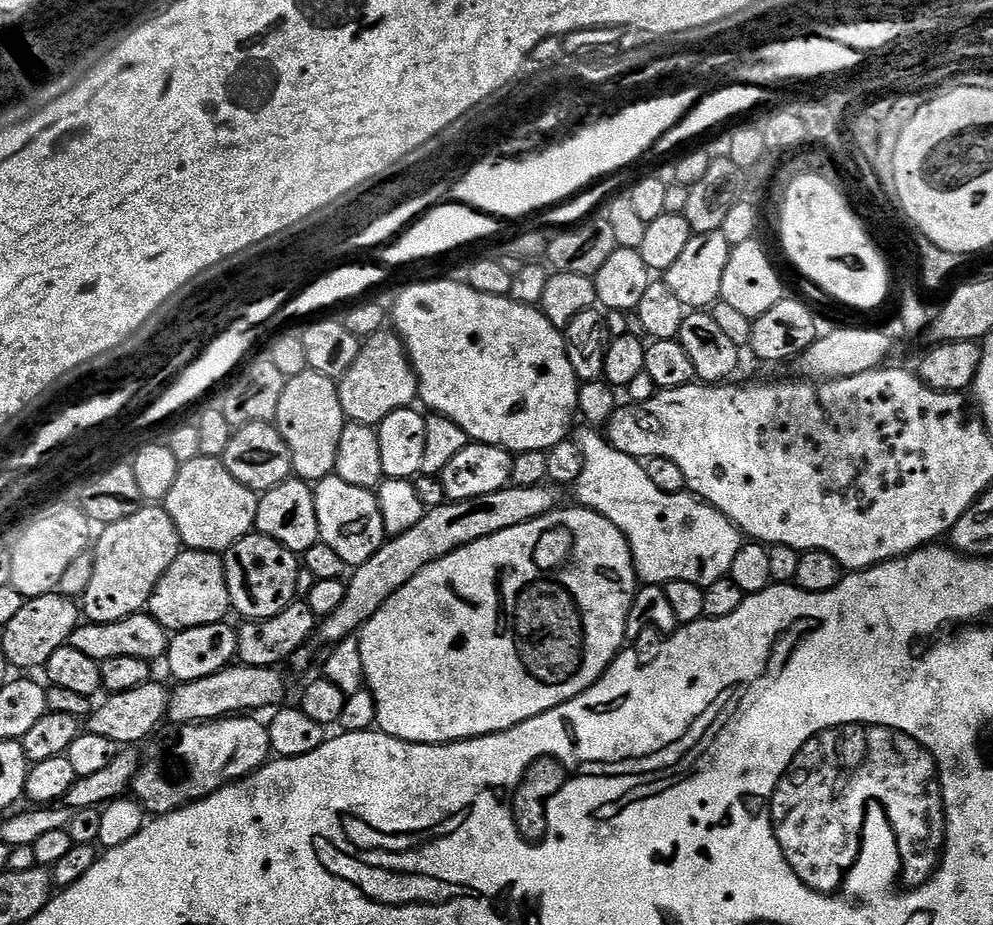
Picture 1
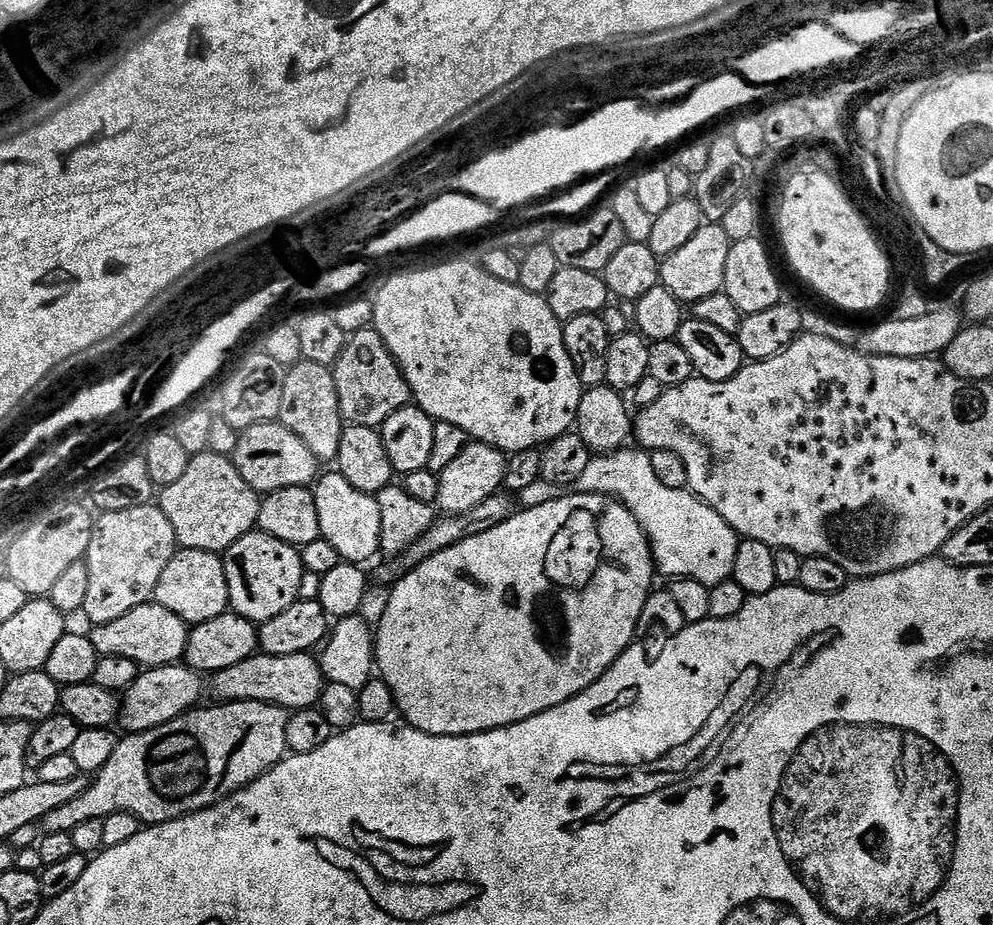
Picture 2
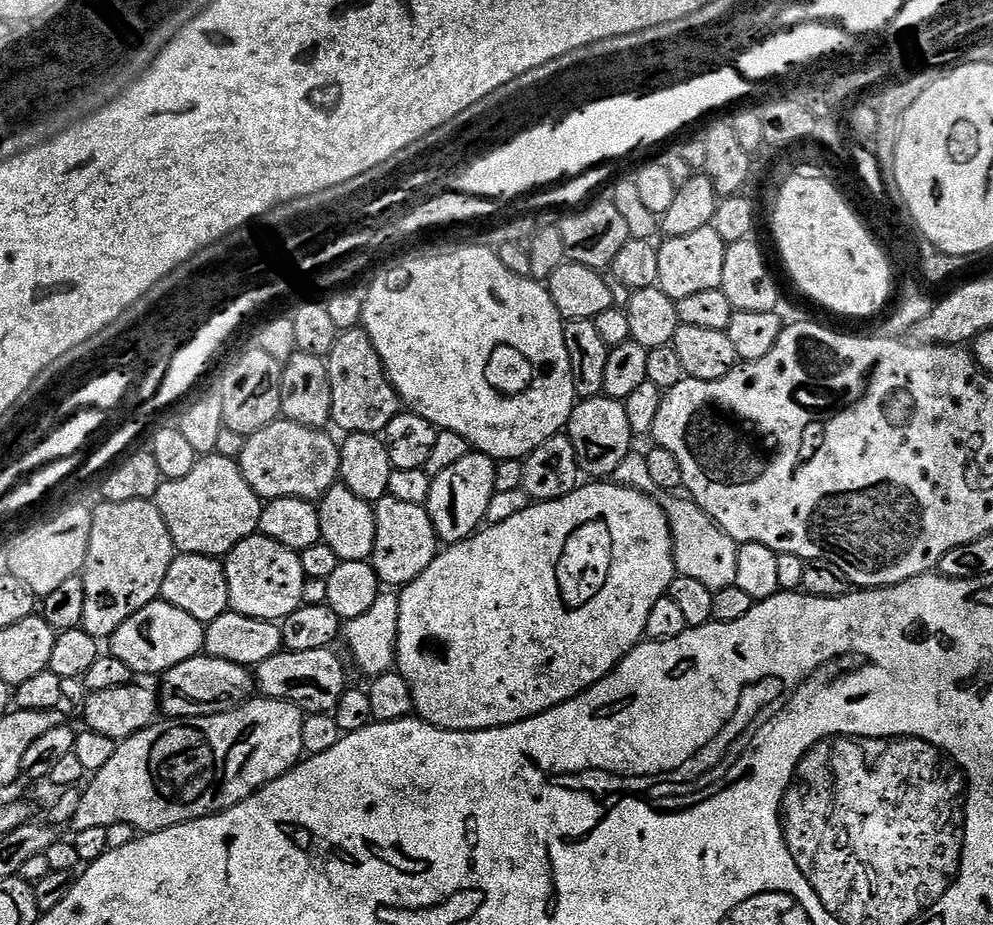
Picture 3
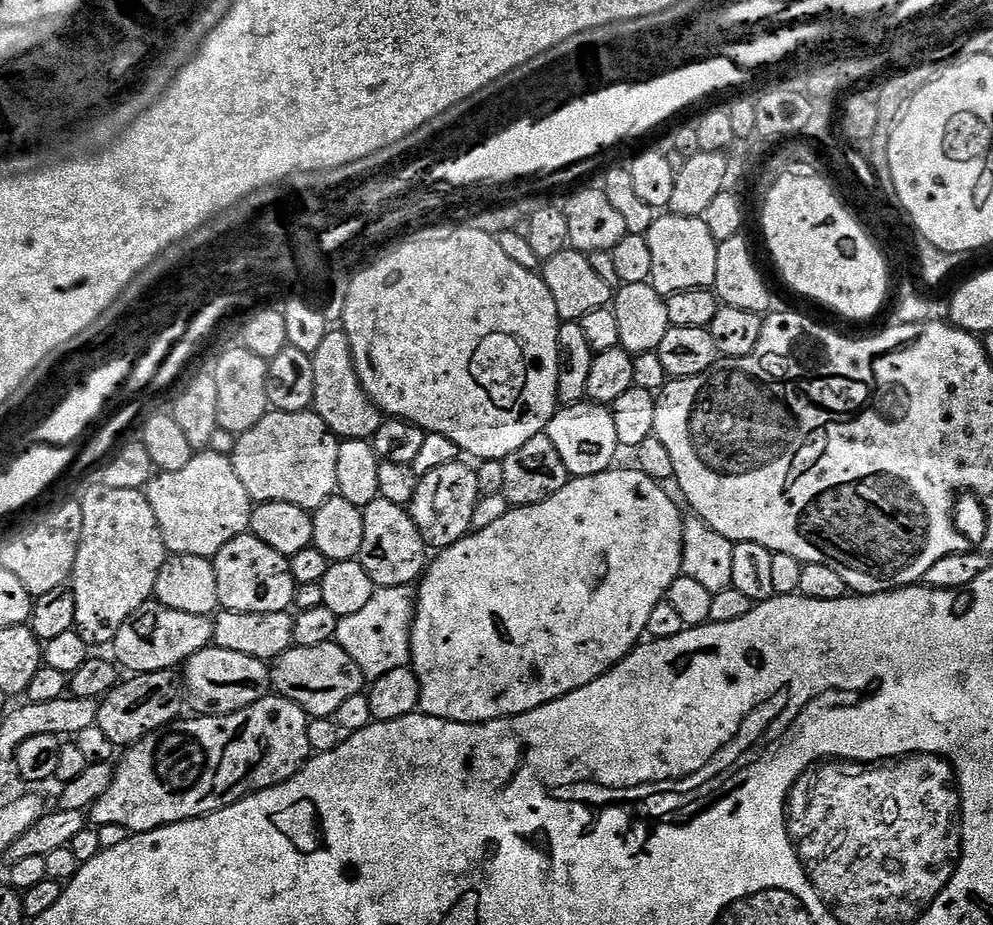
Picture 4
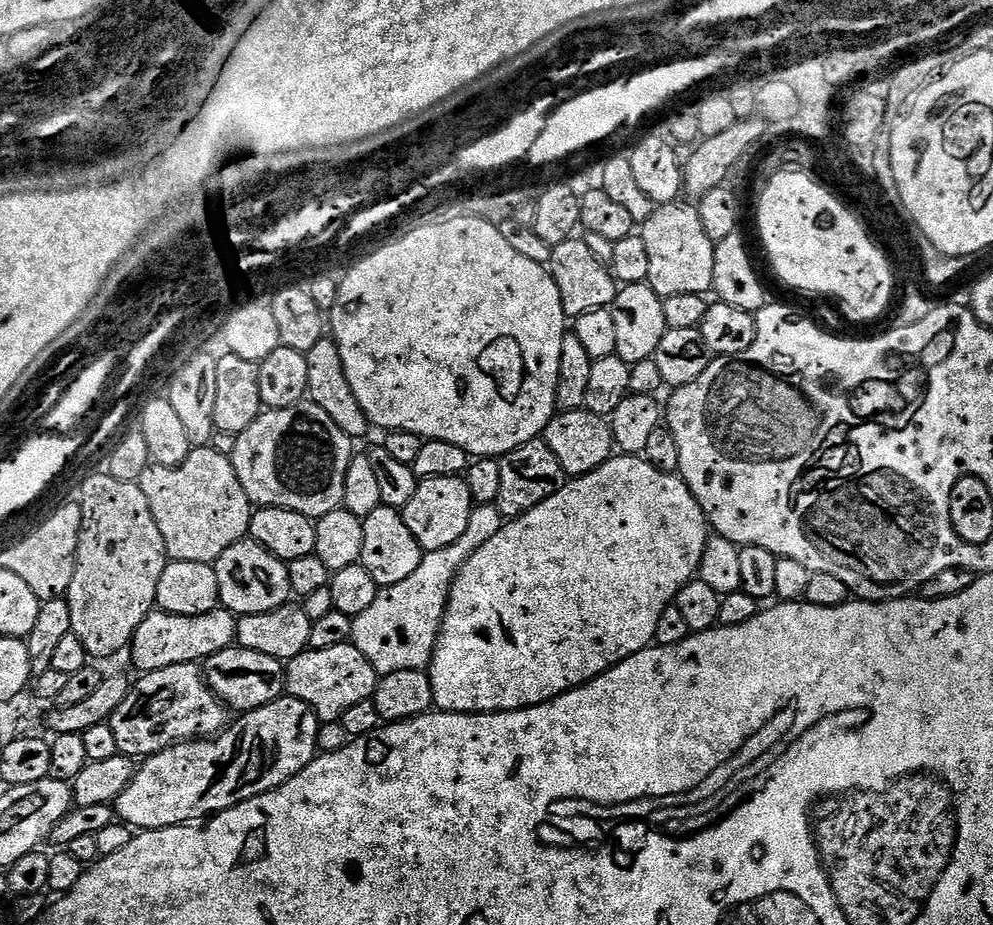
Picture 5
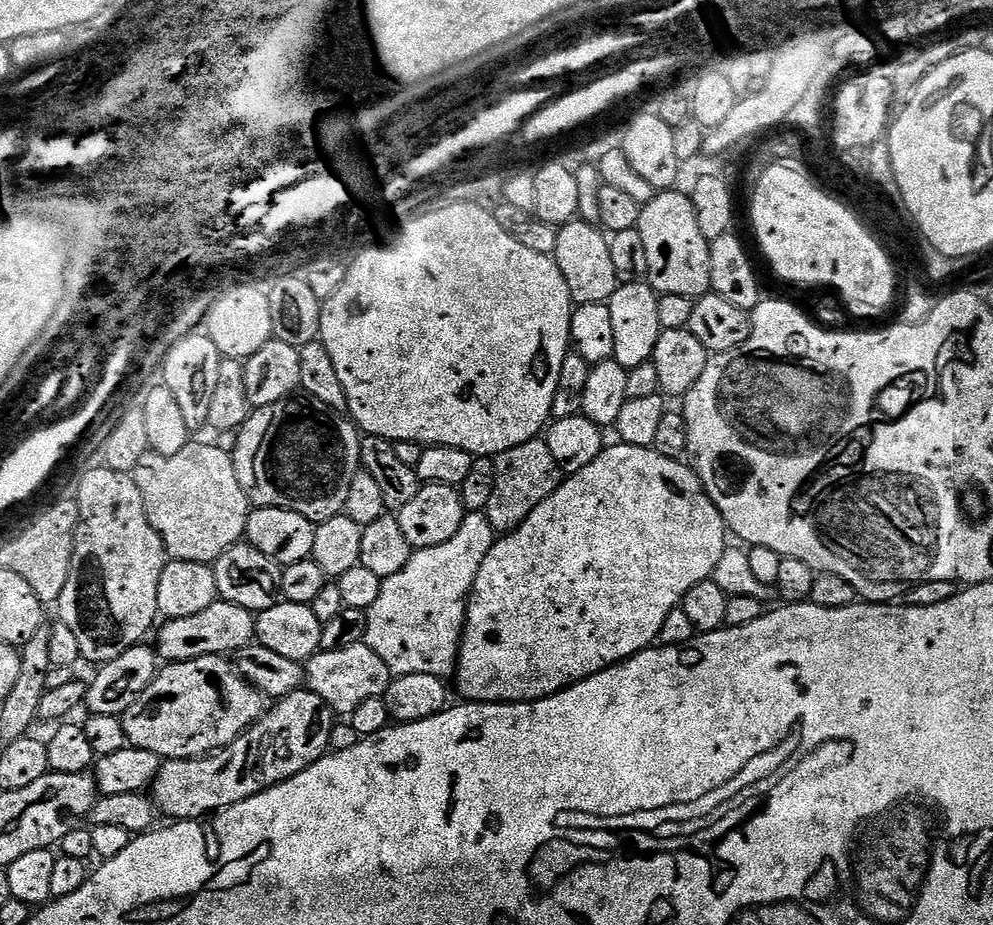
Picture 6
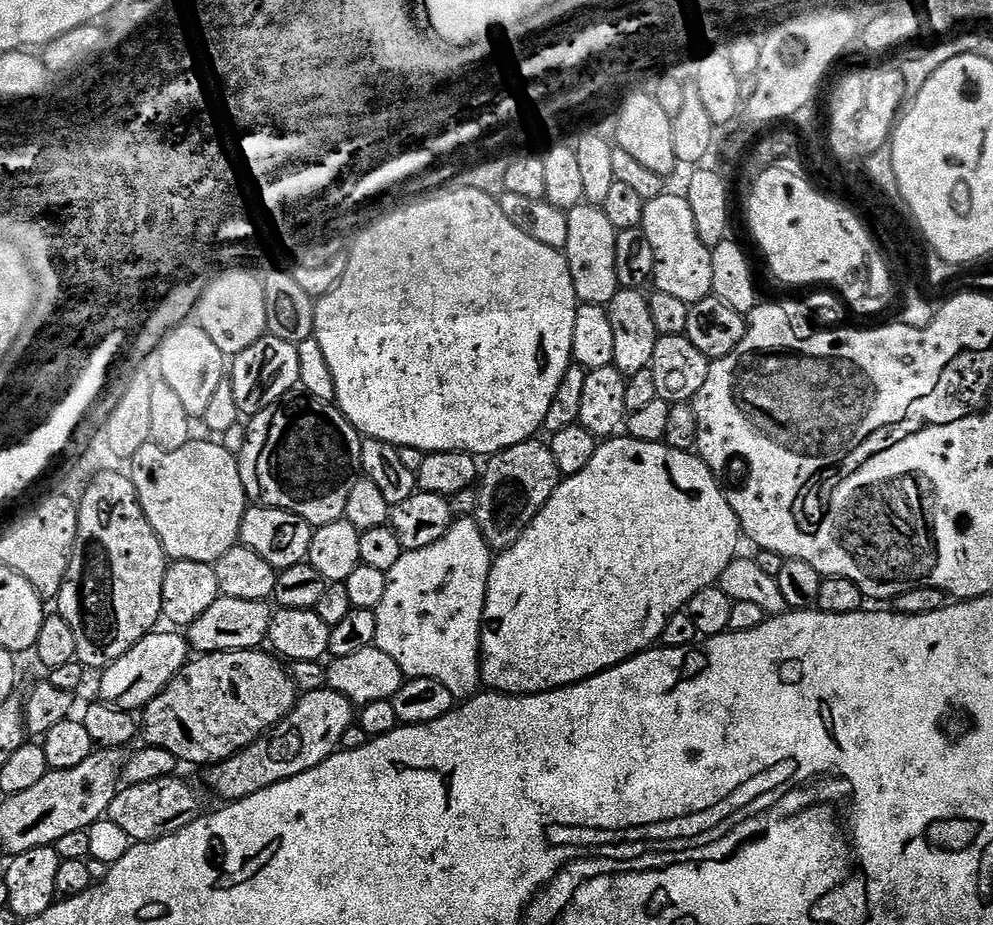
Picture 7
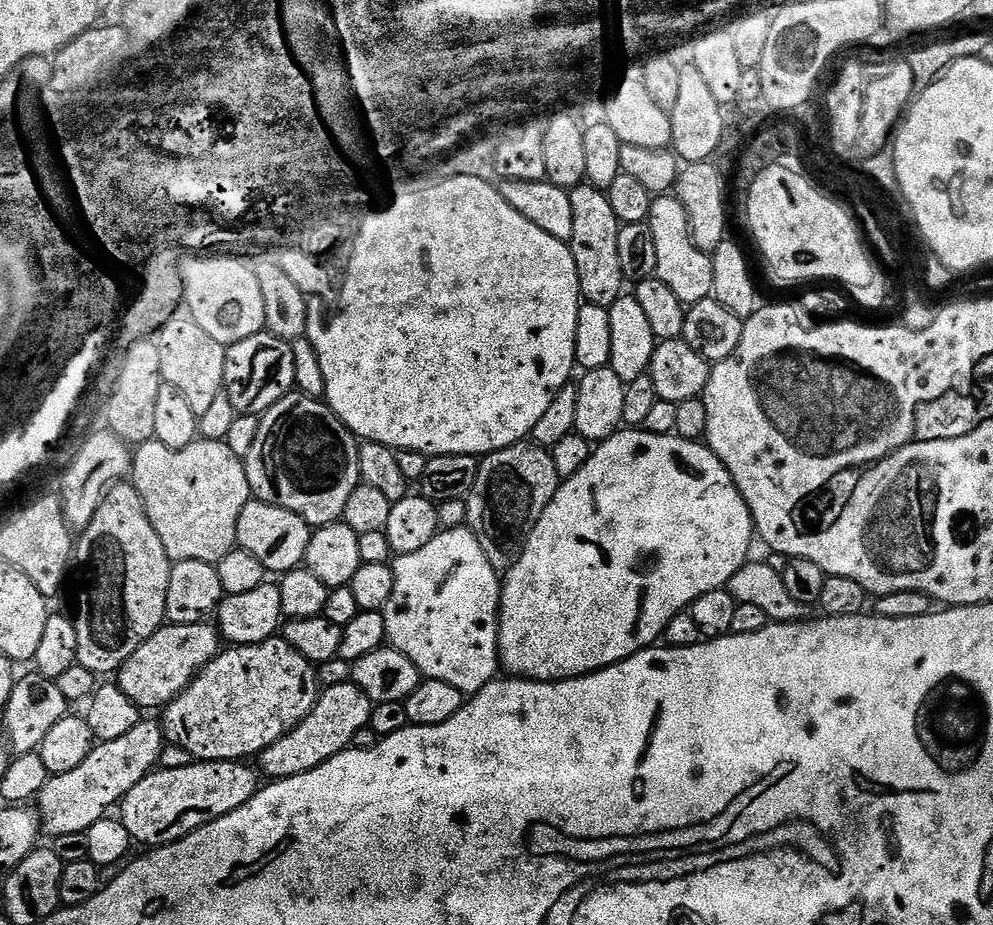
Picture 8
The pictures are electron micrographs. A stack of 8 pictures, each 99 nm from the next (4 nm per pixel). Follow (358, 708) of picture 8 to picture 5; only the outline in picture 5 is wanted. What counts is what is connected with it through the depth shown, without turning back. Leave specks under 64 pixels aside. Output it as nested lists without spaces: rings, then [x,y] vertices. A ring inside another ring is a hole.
[[[285,694],[266,706],[237,715],[215,738],[197,738],[185,740],[183,744],[171,744],[166,750],[147,757],[135,769],[129,785],[114,801],[115,815],[136,830],[173,828],[179,824],[191,825],[203,821],[217,812],[233,808],[243,800],[266,794],[282,786],[291,776],[297,776],[311,760],[316,759],[321,723],[309,704]]]

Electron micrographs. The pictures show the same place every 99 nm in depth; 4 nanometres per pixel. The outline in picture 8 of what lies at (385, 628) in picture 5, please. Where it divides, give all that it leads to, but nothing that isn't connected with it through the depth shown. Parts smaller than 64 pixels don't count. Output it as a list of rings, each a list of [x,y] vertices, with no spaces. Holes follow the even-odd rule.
[[[471,528],[437,532],[422,550],[396,556],[392,564],[394,594],[384,607],[387,643],[397,648],[426,680],[450,682],[454,690],[471,698],[501,671],[501,577],[490,566],[486,550]]]

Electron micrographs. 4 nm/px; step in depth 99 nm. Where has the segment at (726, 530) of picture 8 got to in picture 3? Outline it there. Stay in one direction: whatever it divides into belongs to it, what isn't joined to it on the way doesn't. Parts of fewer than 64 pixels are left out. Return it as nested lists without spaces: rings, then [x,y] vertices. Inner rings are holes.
[[[588,482],[583,486],[578,486],[570,494],[566,494],[557,500],[541,500],[539,502],[529,503],[526,510],[514,514],[514,518],[506,518],[506,522],[497,524],[488,524],[481,527],[479,531],[468,537],[467,540],[460,540],[456,544],[449,544],[443,550],[437,551],[434,562],[414,578],[414,582],[404,585],[398,592],[398,628],[396,630],[396,657],[394,659],[395,667],[400,676],[408,683],[408,690],[412,695],[412,707],[415,715],[427,724],[433,724],[439,728],[445,728],[451,732],[481,732],[487,728],[504,728],[507,724],[517,724],[523,720],[534,718],[554,706],[558,706],[567,700],[573,700],[578,694],[582,694],[587,688],[592,688],[603,676],[609,676],[616,669],[617,664],[644,640],[644,631],[646,630],[646,618],[650,618],[650,610],[654,610],[654,602],[658,602],[662,597],[668,594],[668,587],[673,578],[678,574],[676,570],[676,560],[672,554],[672,532],[668,525],[665,511],[660,509],[650,500],[649,495],[637,491],[636,488],[629,488],[626,484],[617,484],[615,482]]]

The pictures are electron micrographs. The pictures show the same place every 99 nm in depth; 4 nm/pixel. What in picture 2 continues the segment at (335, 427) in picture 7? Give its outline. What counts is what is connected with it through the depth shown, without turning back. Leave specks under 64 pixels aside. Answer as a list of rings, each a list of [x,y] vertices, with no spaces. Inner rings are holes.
[[[279,422],[250,426],[246,431],[239,433],[237,448],[231,454],[230,459],[236,465],[238,474],[242,474],[242,478],[246,478],[246,482],[257,494],[267,494],[287,488],[307,488],[322,472],[321,461],[317,460],[314,454],[310,454],[310,448],[302,442],[302,438],[298,438],[298,434],[286,430],[286,426]]]

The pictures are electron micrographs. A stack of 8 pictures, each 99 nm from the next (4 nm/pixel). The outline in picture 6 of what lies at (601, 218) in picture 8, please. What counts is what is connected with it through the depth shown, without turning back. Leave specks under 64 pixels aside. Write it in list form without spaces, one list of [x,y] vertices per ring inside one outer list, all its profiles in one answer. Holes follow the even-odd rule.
[[[581,218],[563,225],[559,229],[559,234],[554,259],[568,282],[568,289],[573,301],[577,305],[607,304],[618,287],[618,277],[609,237],[595,223],[588,223]]]

